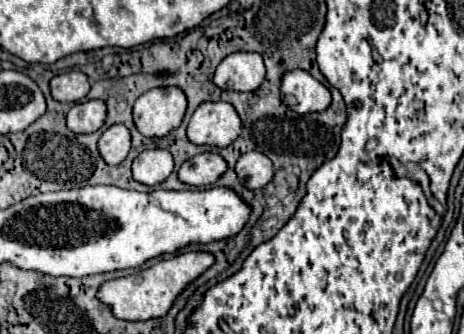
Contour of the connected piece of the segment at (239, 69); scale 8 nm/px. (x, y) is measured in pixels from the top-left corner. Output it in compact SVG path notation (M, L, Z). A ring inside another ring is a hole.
M234 52L226 56L214 74L214 84L222 90L254 92L264 82L264 60L256 52Z

